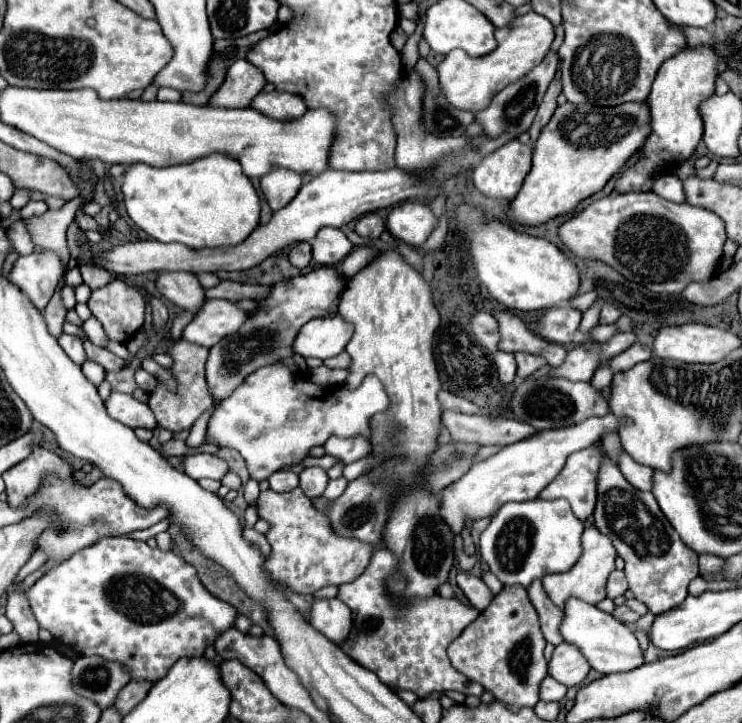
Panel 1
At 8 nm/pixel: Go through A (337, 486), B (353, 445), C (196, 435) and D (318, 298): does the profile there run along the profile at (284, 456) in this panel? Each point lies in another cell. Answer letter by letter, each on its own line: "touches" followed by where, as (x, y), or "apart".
A: apart
B: touches (344, 437)
C: touches (209, 420)
D: touches (249, 374)

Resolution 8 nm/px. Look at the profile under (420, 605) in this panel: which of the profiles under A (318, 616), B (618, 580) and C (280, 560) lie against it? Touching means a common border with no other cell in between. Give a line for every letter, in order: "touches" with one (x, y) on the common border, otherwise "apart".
A: touches (351, 618)
B: apart
C: touches (363, 570)

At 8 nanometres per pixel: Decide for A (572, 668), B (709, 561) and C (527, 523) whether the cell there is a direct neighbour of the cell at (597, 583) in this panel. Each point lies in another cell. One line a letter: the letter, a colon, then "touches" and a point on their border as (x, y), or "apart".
A: apart
B: apart
C: touches (574, 563)

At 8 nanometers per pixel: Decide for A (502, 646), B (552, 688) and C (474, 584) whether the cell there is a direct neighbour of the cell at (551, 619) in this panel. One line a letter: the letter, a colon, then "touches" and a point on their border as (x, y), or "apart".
A: touches (536, 614)
B: apart
C: apart

